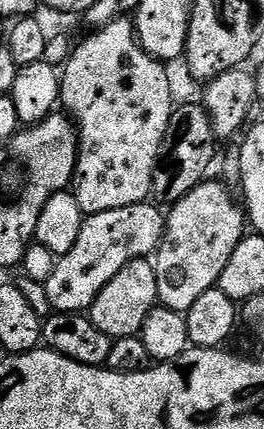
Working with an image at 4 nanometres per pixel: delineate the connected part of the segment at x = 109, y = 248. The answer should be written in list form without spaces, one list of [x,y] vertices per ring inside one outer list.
[[[149,201],[88,216],[83,229],[79,229],[79,241],[75,241],[75,249],[60,256],[54,262],[57,264],[49,279],[44,280],[52,310],[88,312],[95,297],[99,297],[103,285],[107,285],[107,281],[111,281],[111,277],[115,277],[123,265],[156,252],[165,236],[165,221],[162,208]]]

